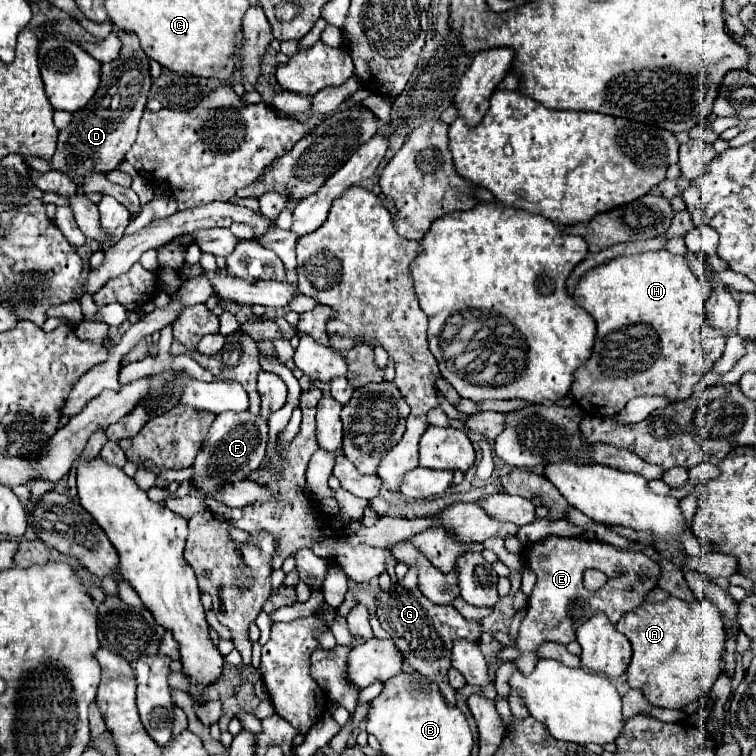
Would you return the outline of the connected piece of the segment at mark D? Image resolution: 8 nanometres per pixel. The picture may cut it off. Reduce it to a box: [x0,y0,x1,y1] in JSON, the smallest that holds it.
[51,29,153,187]

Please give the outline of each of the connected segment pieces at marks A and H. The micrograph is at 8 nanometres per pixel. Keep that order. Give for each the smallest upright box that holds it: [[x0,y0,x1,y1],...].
[[616,597,725,709],[571,249,725,417]]

